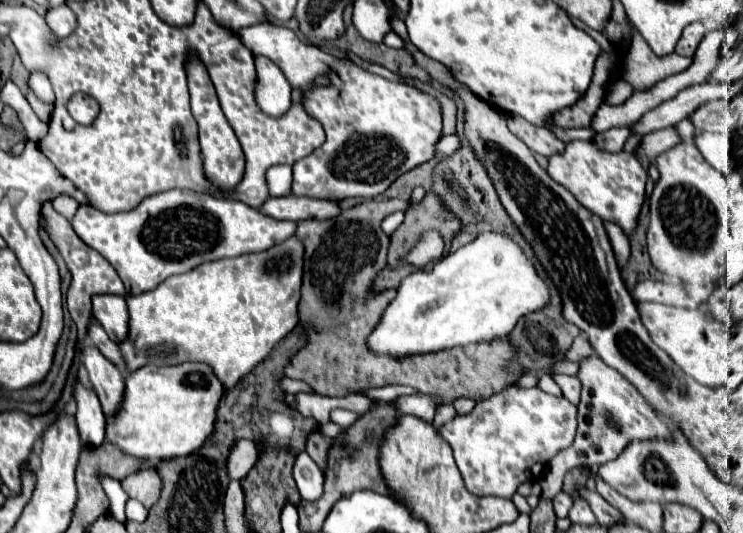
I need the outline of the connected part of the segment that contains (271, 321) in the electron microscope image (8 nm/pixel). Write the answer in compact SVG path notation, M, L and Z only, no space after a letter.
M291 236L263 252L205 262L185 274L169 276L153 292L127 298L129 338L121 344L127 368L133 372L147 364L173 366L181 362L207 362L223 386L233 388L241 376L265 360L273 346L299 324L297 304L303 280L303 254L303 244Z

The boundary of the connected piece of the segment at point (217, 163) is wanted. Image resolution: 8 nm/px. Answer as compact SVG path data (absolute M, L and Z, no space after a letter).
M197 58L189 60L187 66L187 74L189 74L189 92L191 92L191 110L193 116L199 124L199 140L201 140L201 154L203 154L203 162L205 162L205 174L209 176L209 180L227 190L233 188L235 184L241 182L243 178L243 170L245 170L245 158L243 158L243 150L239 146L239 140L235 136L235 132L231 130L225 114L221 112L219 100L215 96L215 88L207 76L207 70L203 64L197 62Z

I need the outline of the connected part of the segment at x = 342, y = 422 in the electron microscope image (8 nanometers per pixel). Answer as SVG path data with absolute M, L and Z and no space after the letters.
M333 410L331 412L331 420L335 422L335 424L339 424L339 426L343 426L343 428L349 428L349 426L353 426L355 424L355 420L357 420L359 416L355 414L355 412L349 412L349 410Z

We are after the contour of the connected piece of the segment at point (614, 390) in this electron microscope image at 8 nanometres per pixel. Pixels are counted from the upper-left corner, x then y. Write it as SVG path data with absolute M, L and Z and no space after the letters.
M591 356L581 360L579 380L583 384L581 402L579 402L579 428L573 444L559 452L551 462L549 470L545 468L541 476L543 498L551 500L561 492L563 476L581 466L597 468L613 458L617 458L627 444L633 440L669 440L671 430L669 424L647 404L647 400L637 392L633 384L629 384L617 370L609 368L599 356Z

